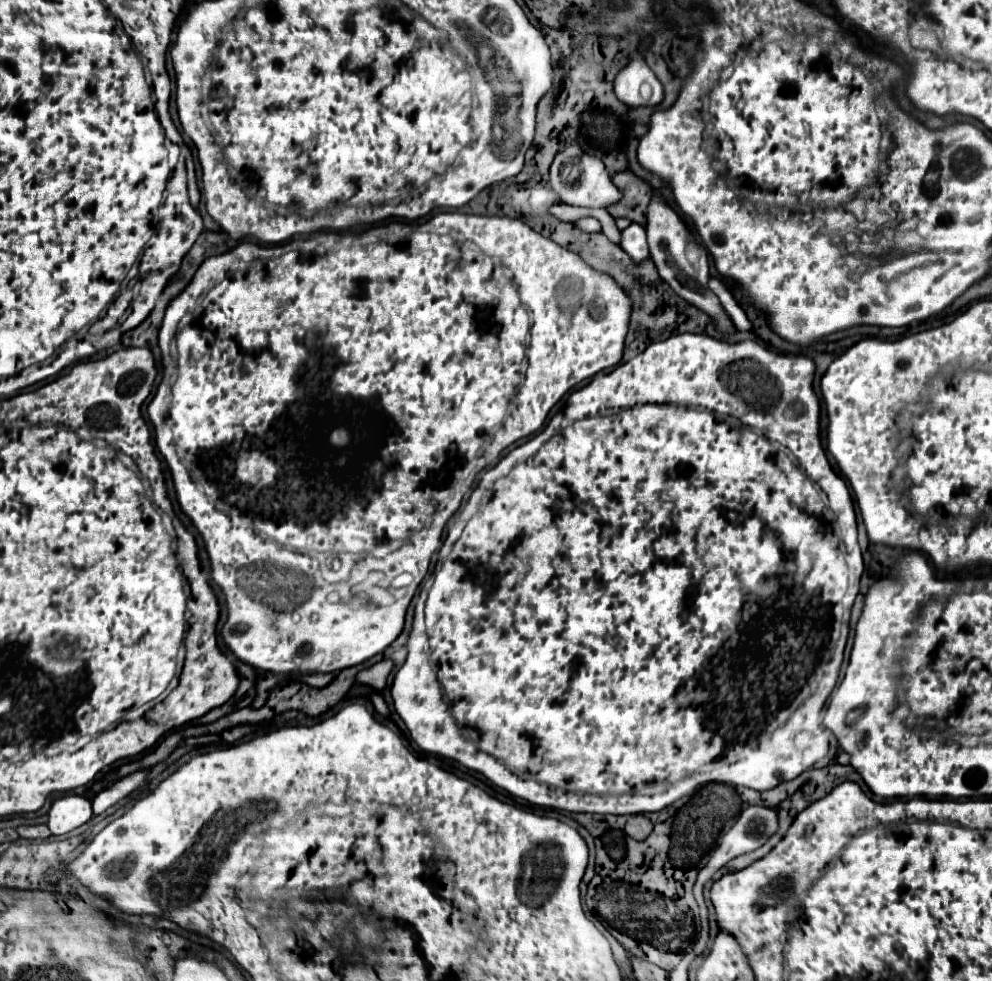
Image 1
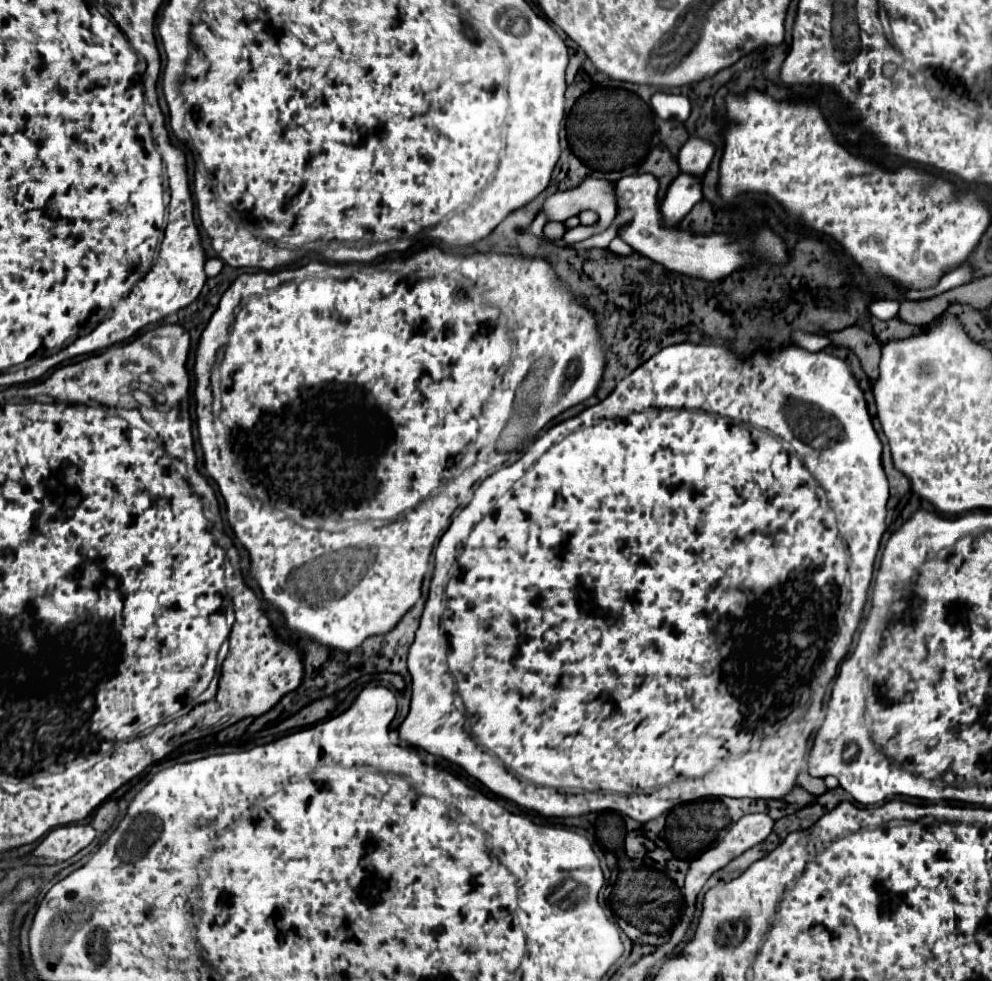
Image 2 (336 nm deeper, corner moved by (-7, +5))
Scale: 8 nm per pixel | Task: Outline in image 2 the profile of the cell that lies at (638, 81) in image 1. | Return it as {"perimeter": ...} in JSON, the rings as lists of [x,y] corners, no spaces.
{"perimeter":[[[657,91],[651,97],[651,107],[661,119],[685,121],[691,113],[691,105],[685,95],[673,95],[673,93],[661,93],[661,91]]]}

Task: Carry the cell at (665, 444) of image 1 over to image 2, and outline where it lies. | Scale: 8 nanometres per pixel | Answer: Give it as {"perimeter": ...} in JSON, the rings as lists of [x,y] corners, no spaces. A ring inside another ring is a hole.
{"perimeter":[[[679,343],[665,347],[631,375],[623,377],[605,401],[551,427],[529,445],[515,467],[503,467],[481,481],[473,501],[451,521],[435,549],[437,563],[431,593],[407,657],[413,693],[409,713],[399,727],[399,737],[427,753],[457,763],[497,796],[511,799],[520,807],[545,817],[575,817],[611,809],[639,823],[647,823],[671,811],[677,803],[701,798],[781,799],[797,785],[809,751],[809,737],[823,718],[821,708],[830,682],[848,654],[851,639],[863,617],[875,555],[885,531],[887,499],[889,485],[881,467],[881,441],[871,425],[865,397],[845,361],[825,351],[811,353],[797,345],[767,349],[761,343],[749,359],[741,359],[733,349],[717,343]],[[717,413],[727,413],[729,417]],[[521,473],[525,475],[521,477]],[[511,479],[512,486],[507,489]],[[469,529],[473,529],[471,535]],[[465,537],[469,539],[463,545]],[[459,549],[461,555],[457,559]],[[455,561],[459,563],[459,571],[451,577]],[[847,573],[851,579],[849,589],[845,585]],[[441,629],[445,633],[441,633]],[[445,635],[449,641],[447,651]],[[797,671],[813,673],[809,689],[791,689],[793,683],[809,681],[809,675],[803,679],[795,675]],[[451,675],[455,677],[457,695],[467,709],[465,717],[453,703]],[[465,719],[479,745],[467,735]],[[779,749],[783,751],[781,755],[777,755]],[[709,769],[713,771],[709,773]],[[649,789],[657,791],[645,795]]]}

